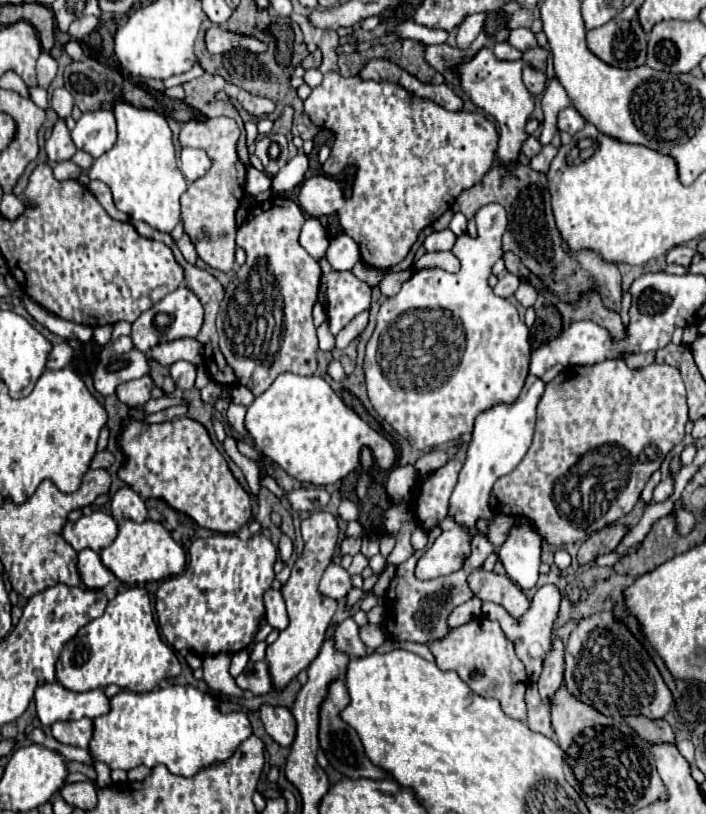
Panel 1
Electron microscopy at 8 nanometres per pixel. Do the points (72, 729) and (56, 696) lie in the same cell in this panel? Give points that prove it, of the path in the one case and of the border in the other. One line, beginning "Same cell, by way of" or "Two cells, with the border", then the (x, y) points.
Two cells, with the border (48, 729), (53, 724), (55, 724), (55, 722), (62, 722), (67, 720), (81, 720), (81, 718), (84, 717), (93, 719)

